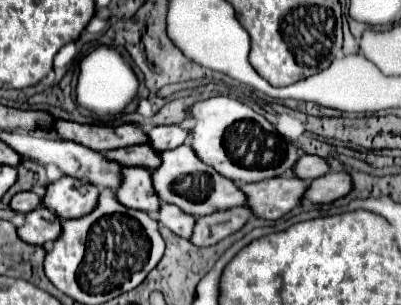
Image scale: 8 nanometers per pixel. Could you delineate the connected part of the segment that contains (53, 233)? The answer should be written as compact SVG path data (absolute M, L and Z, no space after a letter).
M38 207L26 215L26 223L18 229L22 241L30 245L44 245L48 241L56 241L62 233L62 221L48 207Z

